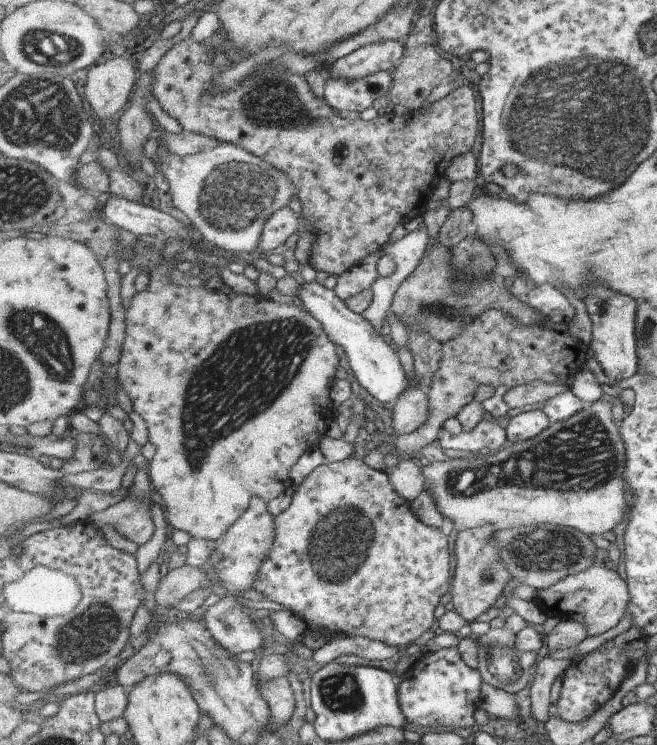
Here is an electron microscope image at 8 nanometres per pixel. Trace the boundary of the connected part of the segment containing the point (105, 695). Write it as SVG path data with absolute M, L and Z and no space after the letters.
M115 685L104 688L96 693L96 710L101 716L102 722L110 722L114 718L125 716L131 701L131 693L128 693L126 685Z

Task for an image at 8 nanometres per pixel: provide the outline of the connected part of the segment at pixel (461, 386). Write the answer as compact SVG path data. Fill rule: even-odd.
M491 310L482 318L478 319L467 331L454 340L442 343L442 358L438 369L432 379L431 415L426 424L414 434L398 437L388 435L392 443L384 442L382 446L374 446L368 454L361 454L364 462L372 468L386 471L385 454L388 449L395 456L416 457L416 453L426 446L430 446L434 440L438 440L441 428L450 420L456 418L470 402L474 402L479 386L502 384L511 387L525 385L537 380L545 380L550 383L556 382L558 374L576 374L578 368L582 369L580 358L584 362L588 360L588 347L580 348L578 339L570 334L544 334L548 327L555 324L540 324L538 327L527 327L509 313L501 310ZM534 334L540 336L536 342ZM570 352L570 354L564 354ZM578 364L580 366L578 366Z

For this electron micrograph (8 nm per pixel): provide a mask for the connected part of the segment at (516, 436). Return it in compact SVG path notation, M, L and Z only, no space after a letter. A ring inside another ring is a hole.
M543 408L520 413L510 419L506 428L510 444L536 438L553 424L551 416Z

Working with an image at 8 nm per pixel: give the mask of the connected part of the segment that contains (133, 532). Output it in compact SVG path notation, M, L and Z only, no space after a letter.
M137 468L133 485L126 499L105 511L94 513L89 521L100 531L106 526L113 526L122 537L139 546L148 544L156 536L156 522L148 510L151 489L150 473L145 469Z

